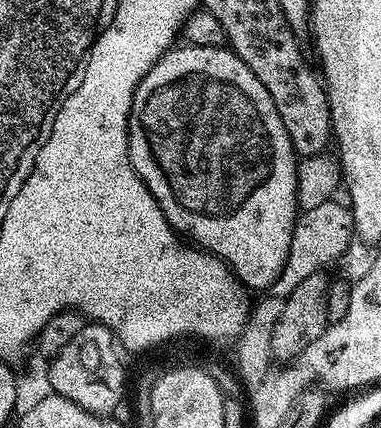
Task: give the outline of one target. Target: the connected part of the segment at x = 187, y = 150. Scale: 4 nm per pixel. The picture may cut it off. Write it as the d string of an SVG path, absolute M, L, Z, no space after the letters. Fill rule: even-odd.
M177 45L156 61L154 68L146 72L132 97L132 111L128 117L128 155L138 176L144 181L146 188L150 188L154 200L162 208L166 220L177 235L189 234L193 238L191 241L207 253L215 256L220 251L220 246L232 246L232 242L236 242L236 246L284 246L284 251L289 253L298 221L298 155L292 149L290 136L282 124L282 116L278 116L278 108L274 108L274 100L270 100L270 92L262 88L262 80L258 80L258 76L254 76L254 72L250 72L247 64L230 48L183 45Z

